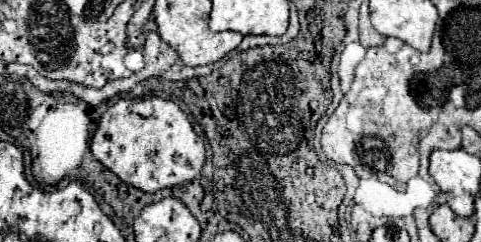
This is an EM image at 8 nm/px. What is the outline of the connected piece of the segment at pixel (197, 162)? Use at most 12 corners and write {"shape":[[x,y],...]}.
{"shape":[[118,100],[90,142],[96,160],[148,194],[200,174],[206,146],[174,102],[154,116]]}

